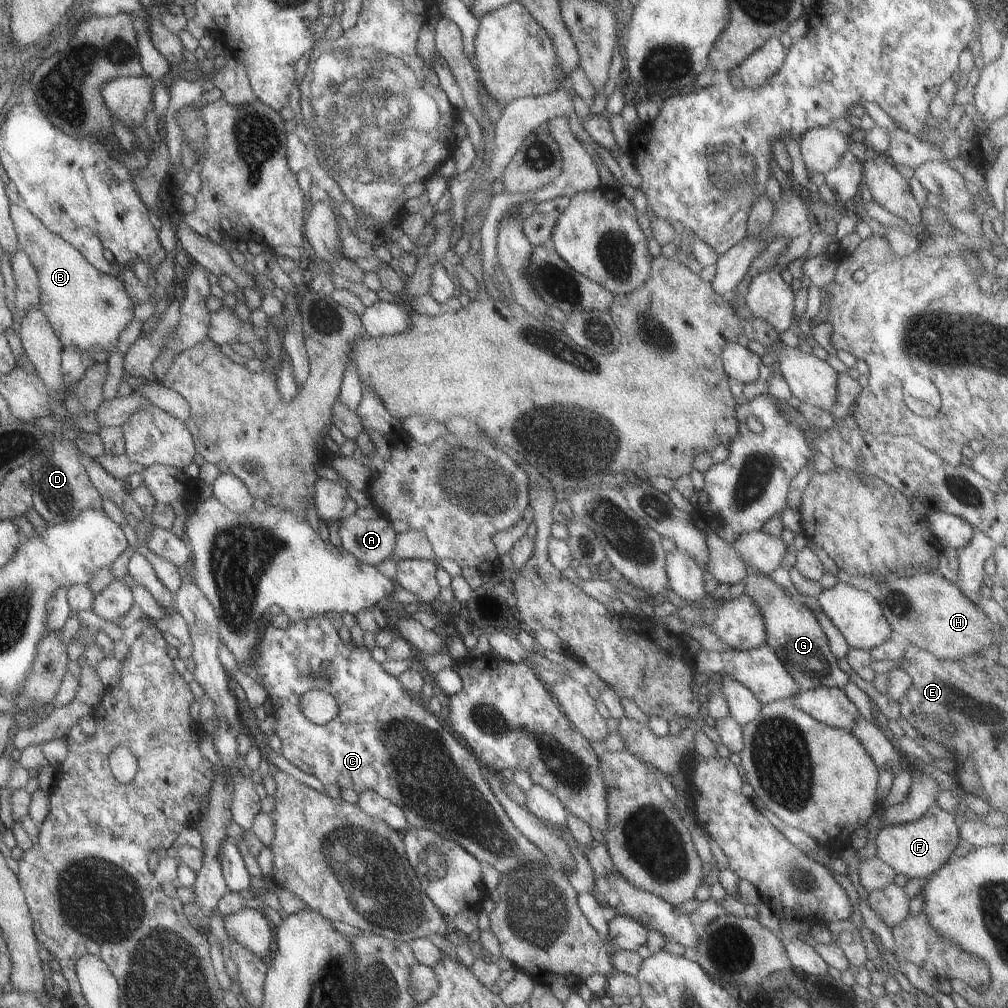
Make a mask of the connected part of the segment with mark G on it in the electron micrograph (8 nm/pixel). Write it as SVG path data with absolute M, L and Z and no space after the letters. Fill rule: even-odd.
M749 572L743 580L743 594L755 602L763 624L765 624L765 646L771 648L783 669L798 685L798 690L809 690L819 686L842 688L849 681L849 676L838 666L833 654L829 651L827 640L815 614L803 604L797 603L781 586L775 584L769 575L757 576Z

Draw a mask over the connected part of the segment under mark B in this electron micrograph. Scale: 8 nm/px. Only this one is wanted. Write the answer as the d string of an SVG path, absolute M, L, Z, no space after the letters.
M9 204L8 213L16 234L18 248L28 256L38 276L38 307L46 316L51 328L63 347L75 347L86 351L107 351L113 353L119 332L131 322L135 302L129 300L119 278L103 274L80 255L80 252L67 244L56 234L49 232L35 216L19 204Z

